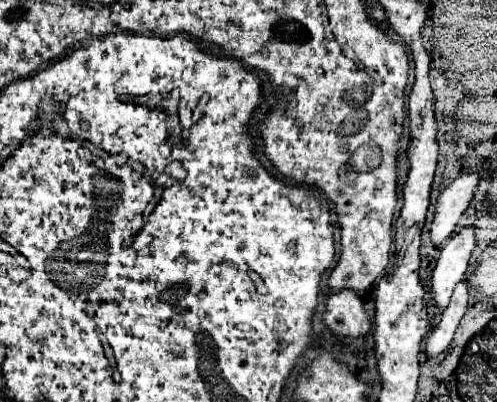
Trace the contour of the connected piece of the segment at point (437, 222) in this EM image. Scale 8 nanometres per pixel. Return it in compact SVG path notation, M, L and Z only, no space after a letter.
M463 173L459 175L437 199L435 219L431 225L431 241L435 245L441 245L445 239L449 239L459 223L459 217L469 207L475 189L479 185L477 173Z

